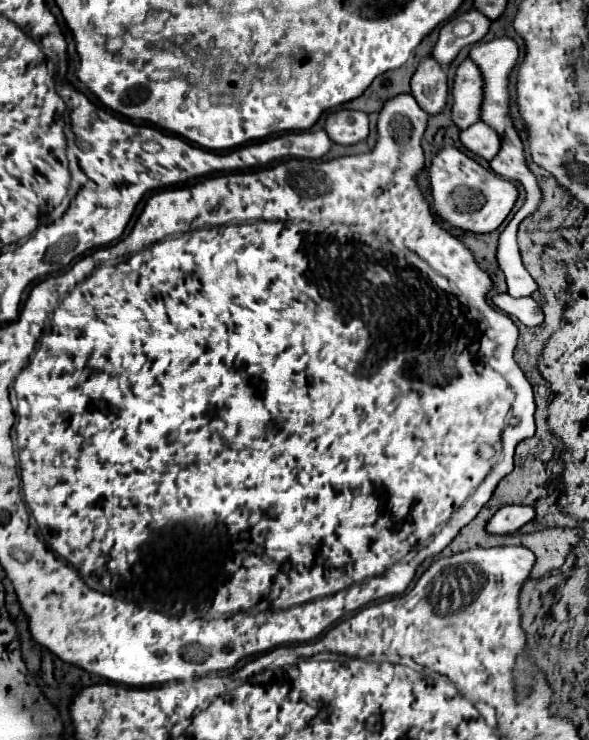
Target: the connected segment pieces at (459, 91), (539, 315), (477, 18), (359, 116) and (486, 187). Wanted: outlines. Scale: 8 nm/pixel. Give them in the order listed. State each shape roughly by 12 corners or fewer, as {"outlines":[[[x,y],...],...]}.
{"outlines":[[[466,59],[452,87],[452,119],[460,129],[480,121],[484,77]],[[508,293],[492,301],[508,317],[528,327],[544,323],[534,299],[514,299]],[[480,11],[460,13],[440,29],[432,57],[446,67],[488,33]],[[348,109],[326,119],[334,143],[356,145],[368,137],[368,115]],[[456,147],[428,167],[434,211],[464,231],[498,229],[518,187]]]}

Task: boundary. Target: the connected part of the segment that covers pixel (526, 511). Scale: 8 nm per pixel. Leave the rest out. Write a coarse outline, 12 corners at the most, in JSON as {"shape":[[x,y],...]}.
{"shape":[[530,505],[502,507],[490,521],[490,533],[514,533],[536,517]]}

